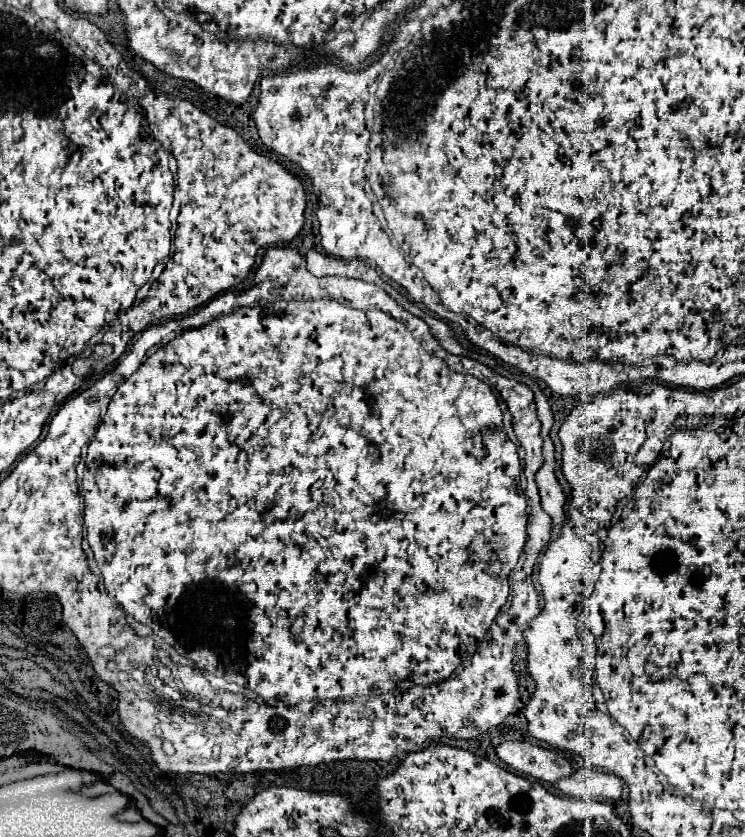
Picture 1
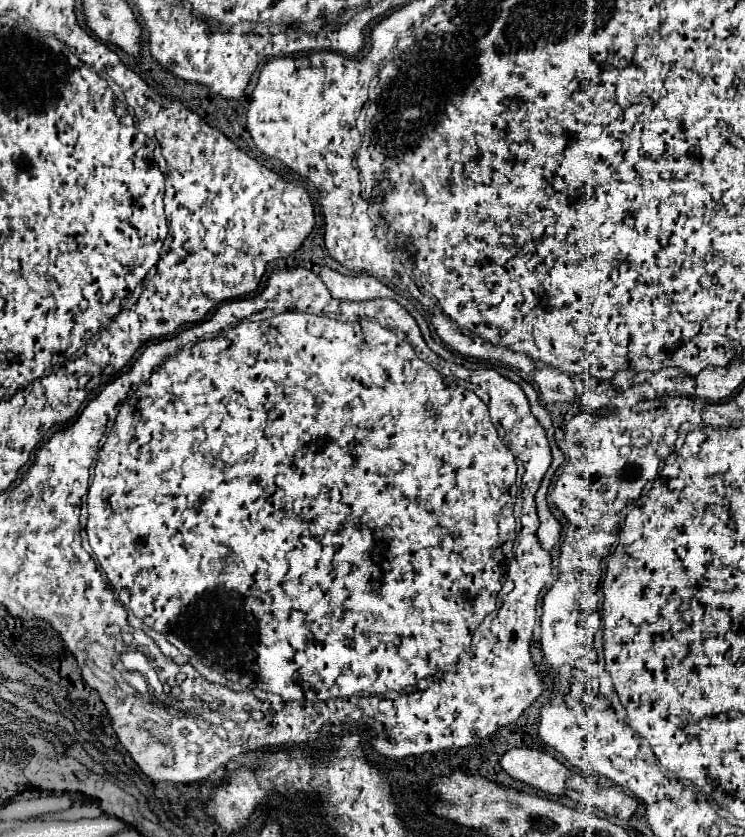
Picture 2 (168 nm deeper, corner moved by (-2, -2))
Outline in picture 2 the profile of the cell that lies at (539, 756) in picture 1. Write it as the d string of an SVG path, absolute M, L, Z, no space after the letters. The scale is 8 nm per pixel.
M510 749L500 757L500 765L510 777L550 795L564 795L566 789L596 791L598 787L594 777L586 779L538 749Z

